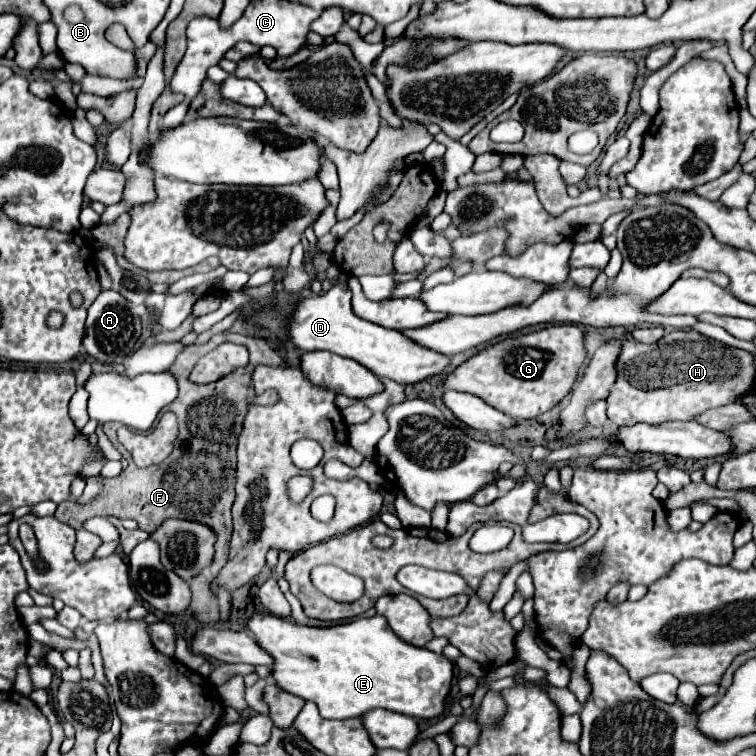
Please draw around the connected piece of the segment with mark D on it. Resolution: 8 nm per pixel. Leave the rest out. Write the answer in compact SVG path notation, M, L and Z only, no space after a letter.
M338 282L334 288L320 296L300 300L288 328L292 342L304 352L328 350L338 356L352 358L372 370L378 378L390 378L398 384L416 384L446 372L446 368L450 366L450 356L422 348L398 330L386 330L378 324L358 318L352 312L350 296L350 288L344 282Z

